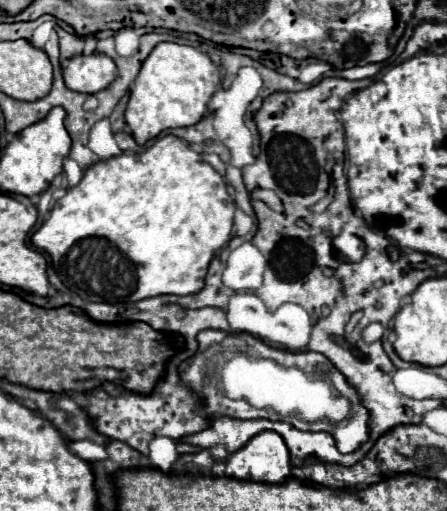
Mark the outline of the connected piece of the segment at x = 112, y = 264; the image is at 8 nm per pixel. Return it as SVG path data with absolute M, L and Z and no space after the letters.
M168 134L168 136L158 138L142 154L134 154L134 152L126 154L126 152L122 152L118 156L112 156L108 160L98 160L92 166L88 166L84 176L82 176L82 180L80 180L80 184L66 190L66 196L60 198L54 204L54 208L50 210L50 218L32 234L30 242L50 256L52 268L56 270L60 280L74 294L78 294L80 298L84 298L88 302L130 304L130 302L138 302L138 300L144 300L144 298L150 298L150 296L160 296L160 294L194 294L194 292L200 292L204 288L204 278L206 278L210 260L230 240L234 210L236 210L236 204L234 204L234 200L230 198L230 194L226 190L224 178L208 162L204 162L202 156L198 152L194 152L188 142Z

